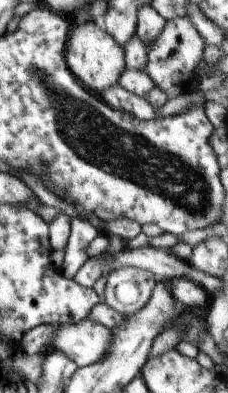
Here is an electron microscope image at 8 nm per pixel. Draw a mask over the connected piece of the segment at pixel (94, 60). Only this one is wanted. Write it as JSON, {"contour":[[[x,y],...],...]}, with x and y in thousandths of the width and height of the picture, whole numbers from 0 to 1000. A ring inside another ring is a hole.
{"contour":[[[329,53],[307,71],[289,130],[289,160],[307,181],[417,242],[518,216],[518,201],[557,173],[539,120],[452,76],[439,53]]]}

